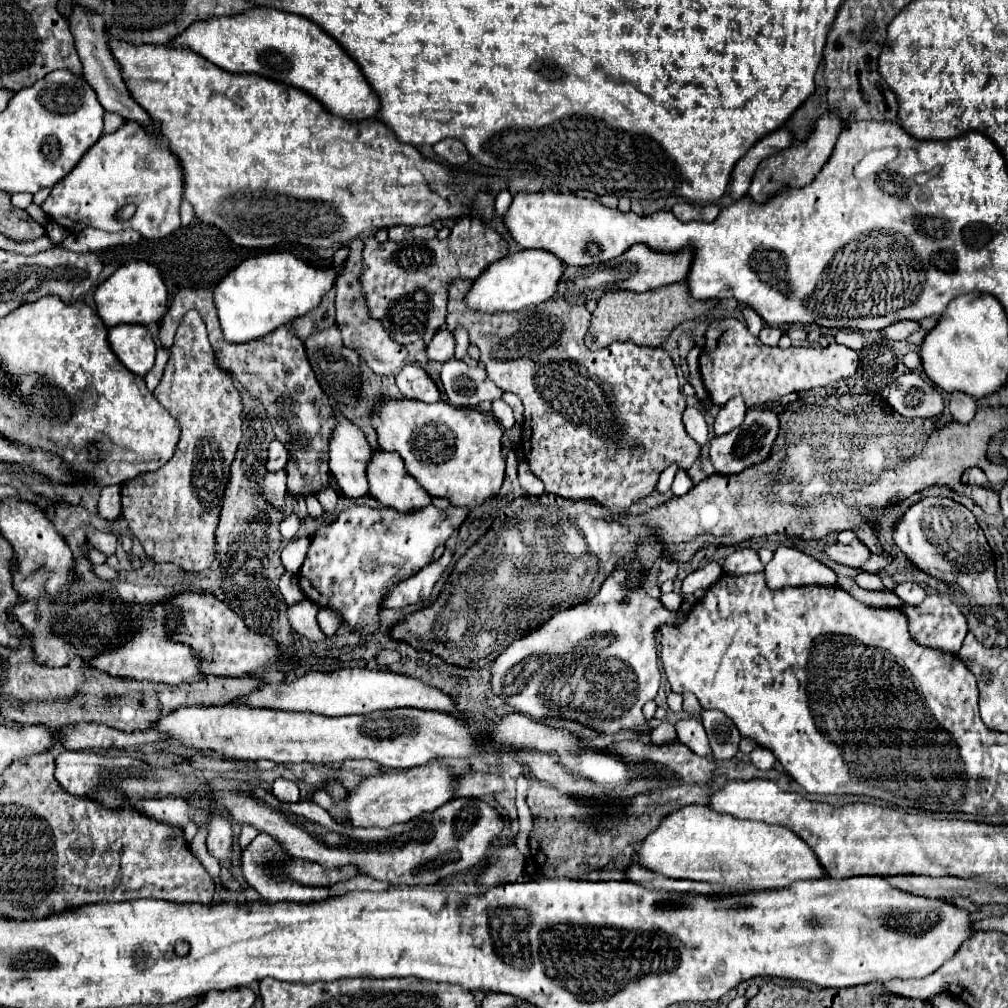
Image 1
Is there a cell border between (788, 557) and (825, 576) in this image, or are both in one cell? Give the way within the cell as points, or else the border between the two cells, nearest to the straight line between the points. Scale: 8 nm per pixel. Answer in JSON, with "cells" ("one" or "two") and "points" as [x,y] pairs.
{"cells":"one","points":[[806,569]]}

